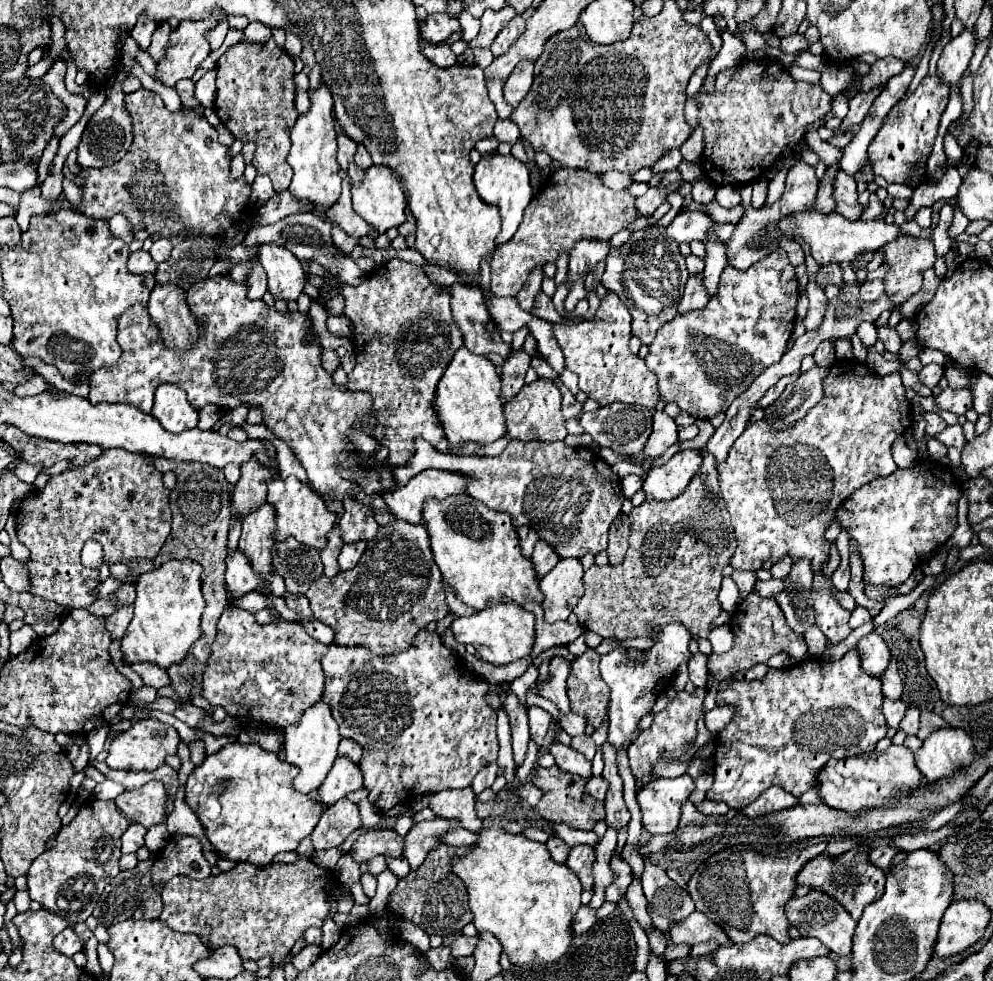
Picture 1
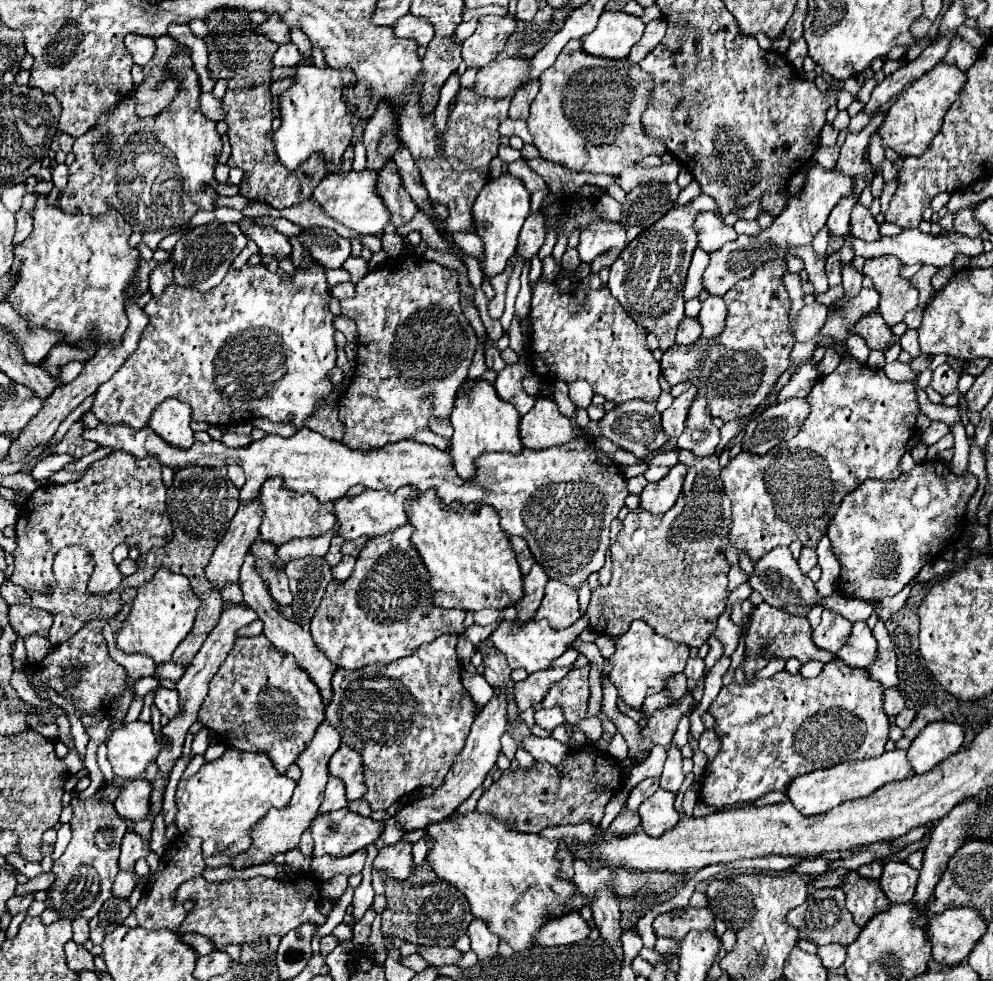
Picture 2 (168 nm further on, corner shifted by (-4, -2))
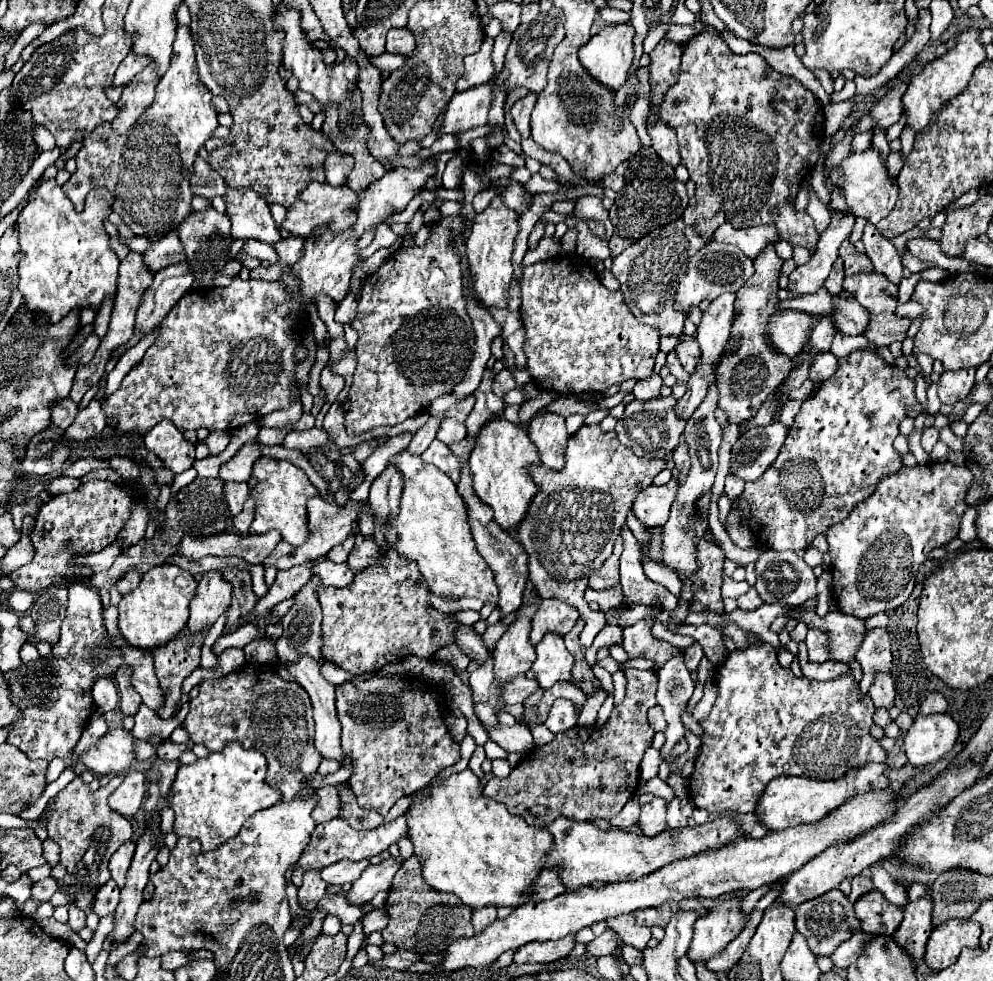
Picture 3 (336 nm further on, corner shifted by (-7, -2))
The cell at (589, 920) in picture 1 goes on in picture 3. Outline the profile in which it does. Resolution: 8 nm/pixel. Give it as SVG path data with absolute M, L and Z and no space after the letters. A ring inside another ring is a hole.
M573 935L563 937L557 941L543 941L543 943L527 943L515 951L515 963L551 963L563 959L575 945Z

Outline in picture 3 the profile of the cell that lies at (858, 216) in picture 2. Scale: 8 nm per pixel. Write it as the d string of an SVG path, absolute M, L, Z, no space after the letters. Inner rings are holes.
M867 223L861 241L865 245L865 255L871 259L875 271L885 275L891 283L899 285L903 279L903 275L901 275L903 265L901 265L901 259L897 255L897 249L893 247L893 243L889 239L885 239L881 233L877 233L873 223Z

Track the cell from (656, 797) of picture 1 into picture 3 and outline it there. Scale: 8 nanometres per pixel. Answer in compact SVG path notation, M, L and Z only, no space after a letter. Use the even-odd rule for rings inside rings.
M655 797L651 803L641 805L641 819L639 819L639 829L647 837L655 837L667 829L665 821L665 801Z

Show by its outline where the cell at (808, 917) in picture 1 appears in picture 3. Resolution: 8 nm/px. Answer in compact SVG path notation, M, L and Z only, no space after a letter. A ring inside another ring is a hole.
M833 889L833 891L825 893L823 897L815 897L815 901L807 901L807 903L799 905L795 909L795 927L807 939L807 945L815 955L831 955L855 931L861 931L853 905L839 889Z

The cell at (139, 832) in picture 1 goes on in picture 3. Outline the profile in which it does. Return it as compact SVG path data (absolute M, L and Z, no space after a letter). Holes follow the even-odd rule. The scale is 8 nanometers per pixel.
M127 841L123 843L111 857L109 861L109 871L111 871L111 879L123 887L123 881L125 881L125 875L127 875L127 869L131 865L131 857L135 853L135 843L133 841Z

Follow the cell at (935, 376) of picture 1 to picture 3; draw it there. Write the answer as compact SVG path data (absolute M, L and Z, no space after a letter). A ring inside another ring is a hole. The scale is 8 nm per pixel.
M959 369L959 371L945 371L939 379L939 399L941 403L955 405L963 401L967 393L975 385L975 369Z

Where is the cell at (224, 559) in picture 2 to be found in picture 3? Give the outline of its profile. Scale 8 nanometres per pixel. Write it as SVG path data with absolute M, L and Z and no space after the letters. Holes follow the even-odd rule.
M209 571L201 577L197 593L189 603L189 621L177 637L195 635L203 629L211 629L213 623L229 609L231 585L219 577L219 571Z

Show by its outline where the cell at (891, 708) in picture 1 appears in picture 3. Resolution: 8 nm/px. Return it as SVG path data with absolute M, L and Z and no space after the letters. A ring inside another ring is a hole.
M875 673L875 681L869 687L869 697L873 699L875 707L891 709L895 701L895 683L889 673Z

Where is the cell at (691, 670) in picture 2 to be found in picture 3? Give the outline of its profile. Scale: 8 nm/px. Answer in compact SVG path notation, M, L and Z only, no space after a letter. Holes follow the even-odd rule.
M693 643L685 649L685 665L689 671L697 671L701 659L703 659L703 649L699 643Z

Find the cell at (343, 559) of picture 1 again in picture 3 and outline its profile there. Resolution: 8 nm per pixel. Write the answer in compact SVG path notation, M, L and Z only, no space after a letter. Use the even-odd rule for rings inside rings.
M319 557L311 573L319 577L325 587L345 587L355 577L347 563L333 563L329 557Z

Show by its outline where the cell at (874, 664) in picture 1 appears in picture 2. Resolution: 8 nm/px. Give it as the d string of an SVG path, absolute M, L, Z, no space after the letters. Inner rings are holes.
M854 623L852 627L852 635L848 639L848 643L840 649L838 657L842 661L846 661L852 667L862 667L866 669L872 661L876 661L876 639L870 633L866 623Z

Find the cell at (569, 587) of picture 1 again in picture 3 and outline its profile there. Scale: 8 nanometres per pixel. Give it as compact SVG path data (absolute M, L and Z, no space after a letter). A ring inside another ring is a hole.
M543 599L539 603L537 613L531 619L531 633L529 639L533 645L543 639L545 633L557 633L557 635L567 635L573 625L577 623L579 611L565 601L555 601L555 599Z

